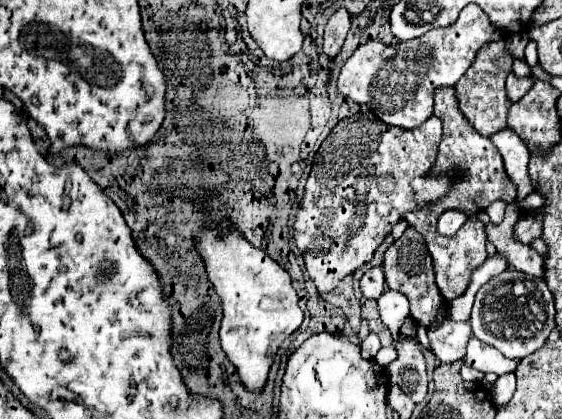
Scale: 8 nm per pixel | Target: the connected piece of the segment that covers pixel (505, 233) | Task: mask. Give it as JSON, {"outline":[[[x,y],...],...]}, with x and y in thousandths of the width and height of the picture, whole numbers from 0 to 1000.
{"outline":[[[909,484],[899,504],[895,532],[867,532],[867,570],[881,585],[884,604],[902,618],[906,637],[948,661],[966,661],[966,609],[959,609],[948,589],[927,580],[913,556],[923,518],[927,508],[920,489]]]}

